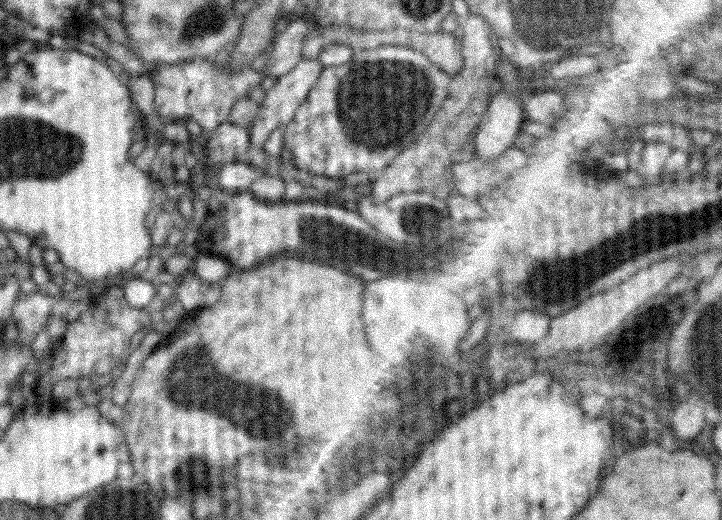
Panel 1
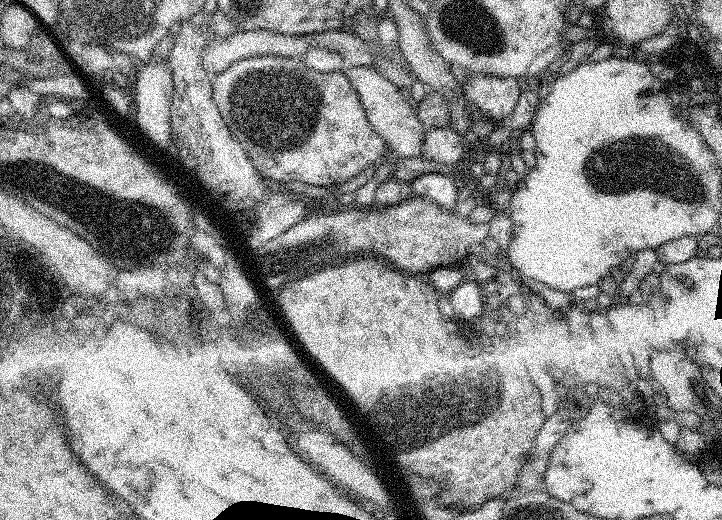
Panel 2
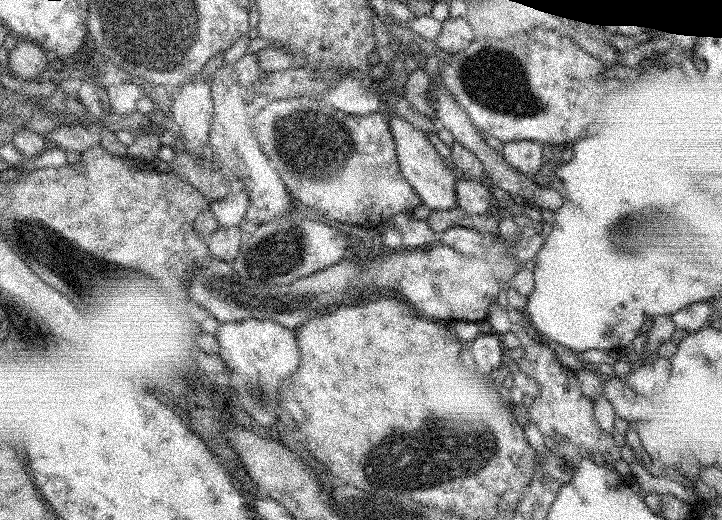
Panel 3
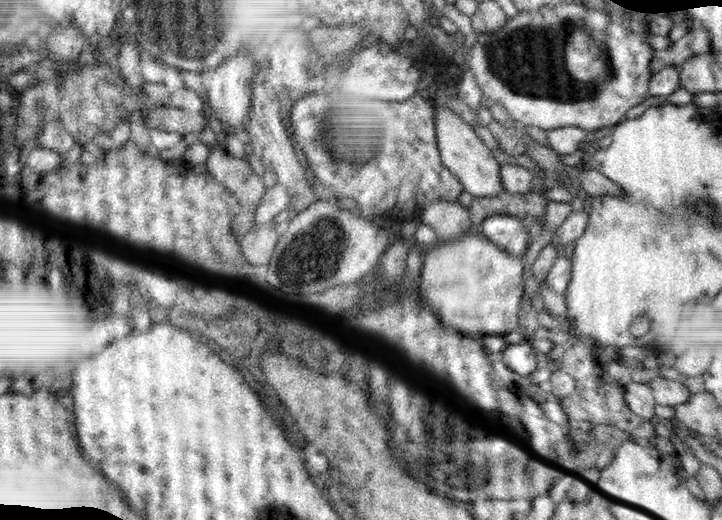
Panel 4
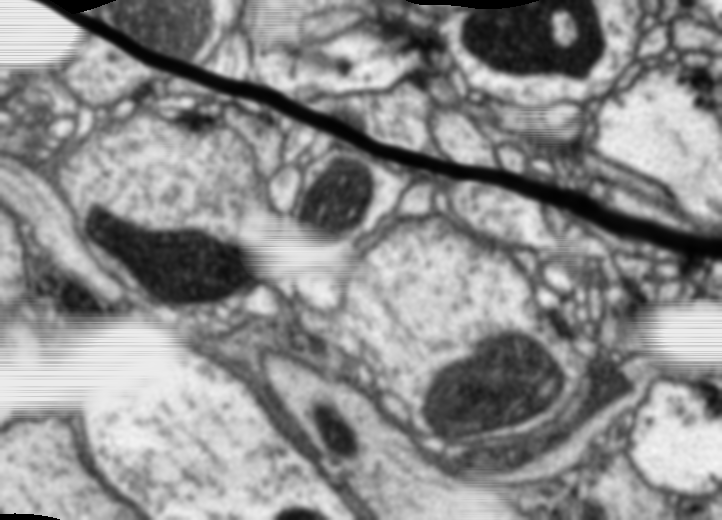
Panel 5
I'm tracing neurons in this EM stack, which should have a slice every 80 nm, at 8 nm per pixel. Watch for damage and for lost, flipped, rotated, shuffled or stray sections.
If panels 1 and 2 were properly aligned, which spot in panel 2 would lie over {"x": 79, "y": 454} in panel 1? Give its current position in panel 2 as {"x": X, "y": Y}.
{"x": 588, "y": 467}

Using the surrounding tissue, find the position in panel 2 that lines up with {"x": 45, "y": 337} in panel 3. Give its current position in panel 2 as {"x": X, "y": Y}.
{"x": 58, "y": 283}

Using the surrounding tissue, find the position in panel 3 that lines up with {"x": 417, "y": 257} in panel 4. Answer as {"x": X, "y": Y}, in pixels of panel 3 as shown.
{"x": 386, "y": 255}

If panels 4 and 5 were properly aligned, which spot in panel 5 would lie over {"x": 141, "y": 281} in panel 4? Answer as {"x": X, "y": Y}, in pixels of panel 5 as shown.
{"x": 142, "y": 310}

